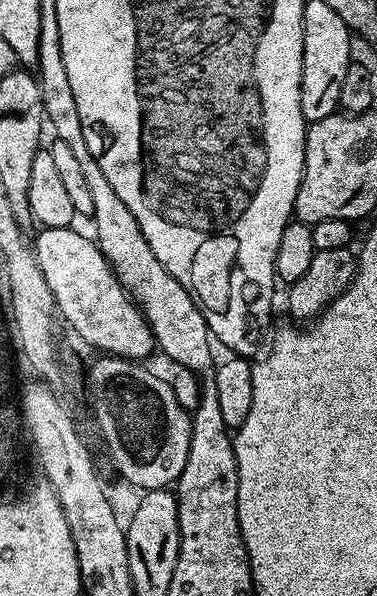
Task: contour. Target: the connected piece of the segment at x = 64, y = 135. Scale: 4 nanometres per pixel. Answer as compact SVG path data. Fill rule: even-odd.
M42 53L37 57L35 69L37 82L41 84L41 96L45 106L45 118L48 126L53 126L56 138L67 143L72 153L75 153L80 168L83 169L87 186L91 189L94 201L94 213L91 216L93 227L97 230L95 242L105 255L105 260L112 267L122 287L131 296L134 303L141 309L153 330L153 337L159 351L162 351L178 368L191 370L198 377L205 377L214 370L213 347L209 326L203 313L197 308L197 303L191 293L182 283L175 281L171 273L155 257L151 245L147 245L147 237L143 237L143 229L139 229L139 221L119 201L119 193L111 189L111 181L99 169L97 156L87 149L87 141L83 141L83 125L79 121L79 109L75 105L75 93L71 93L71 81L67 77L67 69L63 66L63 57L59 53Z

